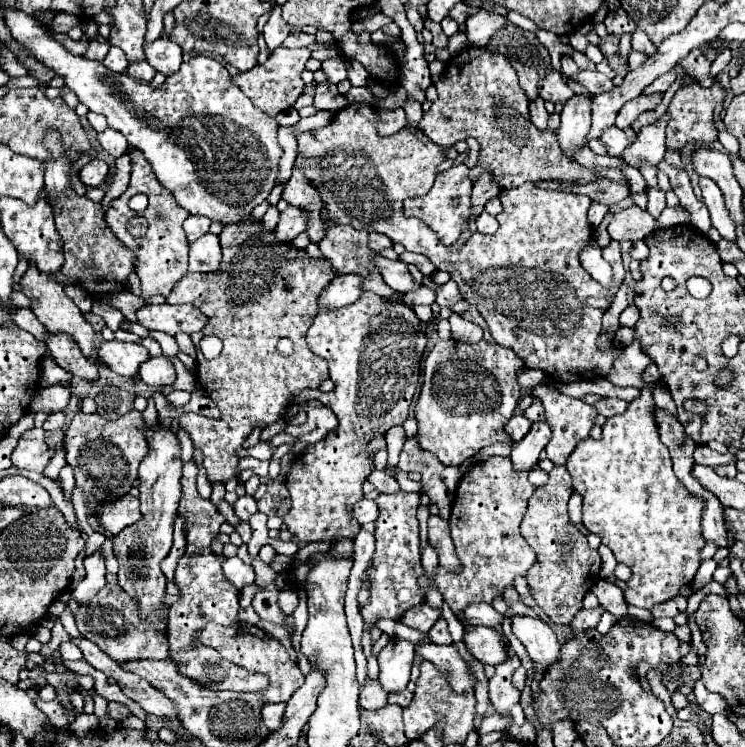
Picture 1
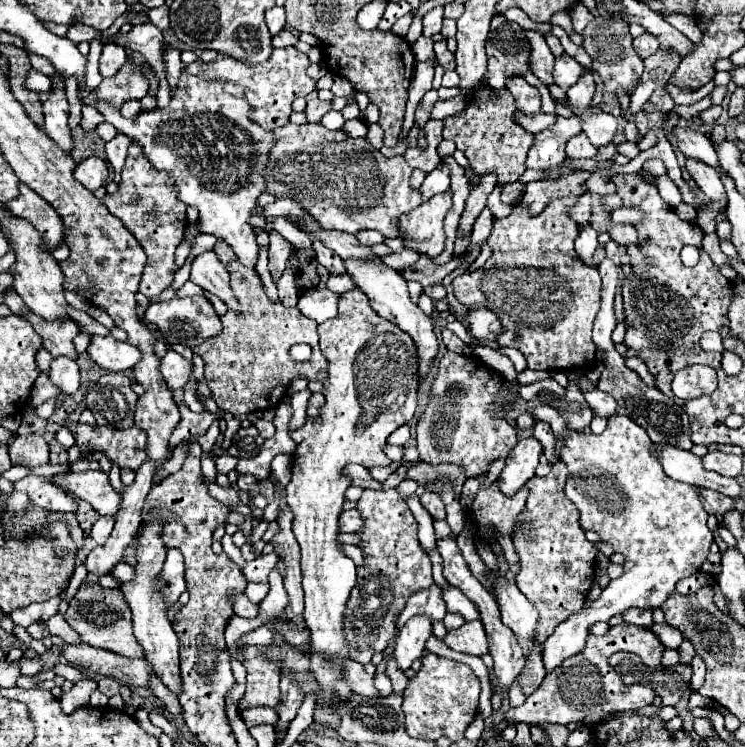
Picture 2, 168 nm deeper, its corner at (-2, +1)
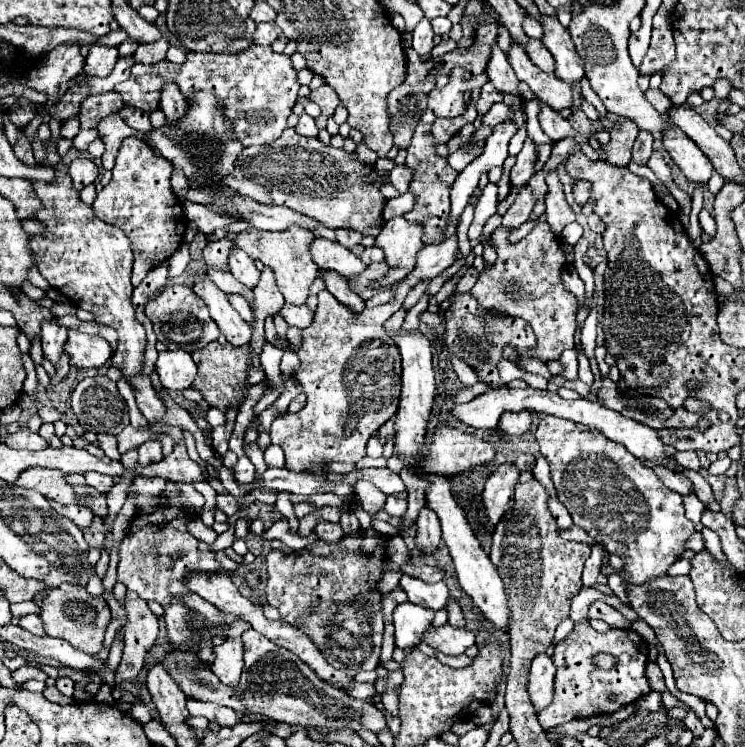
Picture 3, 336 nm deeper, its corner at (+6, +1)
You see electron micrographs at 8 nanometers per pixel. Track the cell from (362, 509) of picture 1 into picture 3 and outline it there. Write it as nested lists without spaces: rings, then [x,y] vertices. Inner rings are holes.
[[[325,521],[317,523],[313,533],[325,543],[335,543],[335,541],[339,541],[343,537],[343,531],[341,531],[339,523],[325,523]]]

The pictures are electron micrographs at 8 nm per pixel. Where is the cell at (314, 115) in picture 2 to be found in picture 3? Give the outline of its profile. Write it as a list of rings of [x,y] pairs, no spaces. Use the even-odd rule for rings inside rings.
[[[307,113],[301,115],[299,125],[297,125],[295,129],[297,129],[297,133],[303,135],[303,137],[317,137],[317,135],[319,135],[319,129],[317,129],[317,125],[315,125],[315,119],[309,117]]]

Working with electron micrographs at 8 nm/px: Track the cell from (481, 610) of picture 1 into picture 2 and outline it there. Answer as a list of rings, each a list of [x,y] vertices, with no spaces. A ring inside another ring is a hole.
[[[449,587],[447,591],[443,591],[443,601],[447,605],[447,611],[459,613],[465,621],[479,619],[477,605],[473,605],[473,601],[469,601],[469,597],[465,597],[465,593],[461,593],[457,587]]]

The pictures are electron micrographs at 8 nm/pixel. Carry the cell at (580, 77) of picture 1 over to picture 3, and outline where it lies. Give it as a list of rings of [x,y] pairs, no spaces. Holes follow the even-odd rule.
[[[529,39],[529,45],[527,45],[525,49],[527,49],[529,59],[531,59],[537,67],[541,67],[541,69],[547,71],[547,73],[553,73],[553,71],[555,71],[553,55],[545,49],[545,45],[543,45],[539,39]]]

